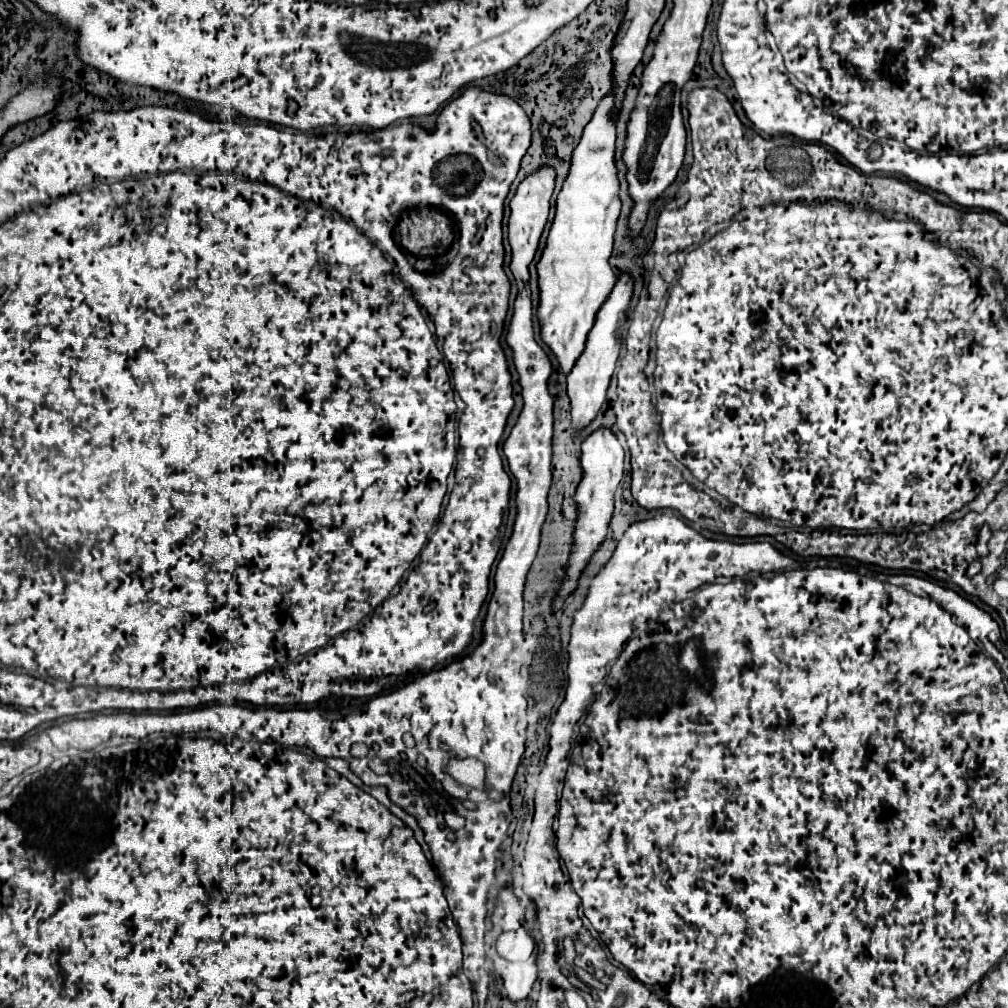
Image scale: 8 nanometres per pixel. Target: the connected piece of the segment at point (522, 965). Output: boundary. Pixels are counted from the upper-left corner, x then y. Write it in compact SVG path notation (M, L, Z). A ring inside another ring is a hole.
M492 954L496 972L502 978L504 992L510 1002L522 1002L530 996L536 982L536 954L532 954L526 962L508 962L498 954Z

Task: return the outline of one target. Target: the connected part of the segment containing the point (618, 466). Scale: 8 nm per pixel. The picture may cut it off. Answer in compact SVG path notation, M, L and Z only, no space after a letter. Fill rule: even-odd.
M606 426L594 430L588 438L584 438L584 442L582 442L582 458L580 460L582 460L584 476L582 476L582 482L580 482L580 486L576 490L578 520L576 520L576 530L574 530L574 550L572 550L570 564L568 564L568 570L566 570L568 578L566 578L566 584L562 584L562 588L560 588L560 594L558 594L554 610L560 610L564 598L568 594L572 594L572 590L576 588L576 580L578 580L580 572L584 570L586 562L590 560L594 550L600 546L600 542L604 540L606 528L608 528L608 522L610 522L610 516L612 516L614 490L616 490L616 486L618 486L618 482L622 480L622 474L624 474L624 468L622 468L624 450L620 446L618 436Z

